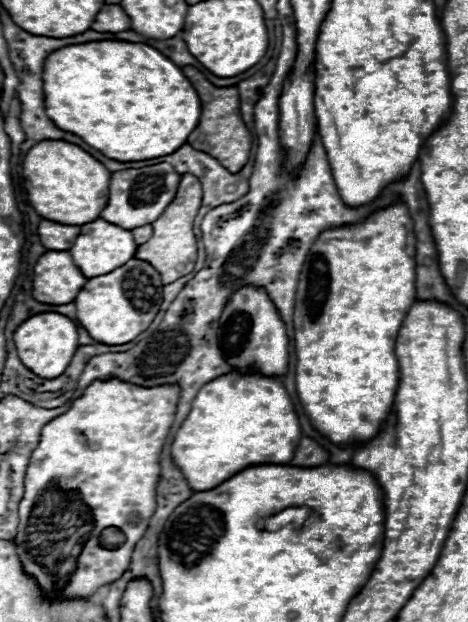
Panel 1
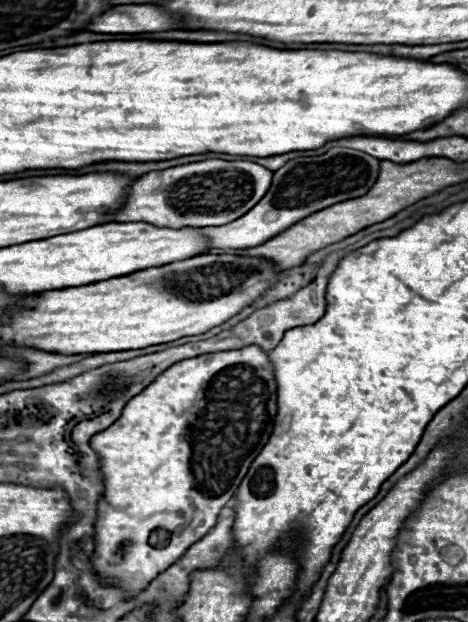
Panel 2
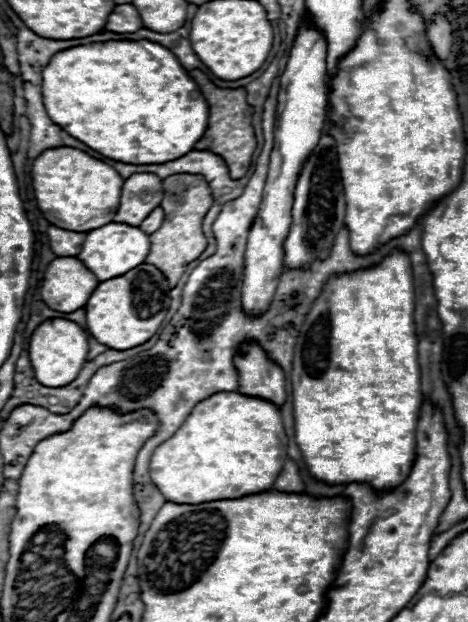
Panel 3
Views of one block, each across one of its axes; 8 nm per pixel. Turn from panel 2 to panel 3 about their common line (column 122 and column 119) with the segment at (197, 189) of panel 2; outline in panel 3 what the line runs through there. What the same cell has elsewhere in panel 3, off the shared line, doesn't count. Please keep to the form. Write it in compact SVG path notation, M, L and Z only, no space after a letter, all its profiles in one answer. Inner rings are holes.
M132 174L122 184L120 206L116 210L114 222L124 222L138 226L154 208L160 206L164 198L162 178L154 174Z

